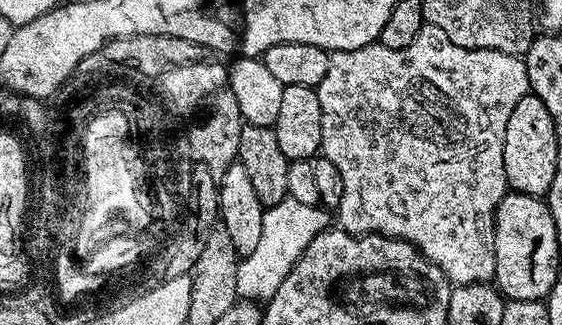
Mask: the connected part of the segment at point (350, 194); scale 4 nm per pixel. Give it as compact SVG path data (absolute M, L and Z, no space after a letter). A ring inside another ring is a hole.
M426 23L421 31L417 31L417 39L413 39L413 43L409 43L409 47L404 49L376 43L353 51L332 52L329 71L325 71L325 79L321 79L317 92L321 103L321 153L329 159L329 163L333 163L333 167L337 167L337 171L341 171L343 194L337 210L338 228L356 235L379 233L382 237L408 241L416 249L420 249L428 261L441 267L452 286L490 282L495 275L495 208L509 192L503 158L505 127L509 127L509 115L513 115L513 107L517 107L517 103L528 96L530 88L527 62L523 57L505 55L505 51L457 47L457 43L453 43L449 35L441 31L441 27Z

